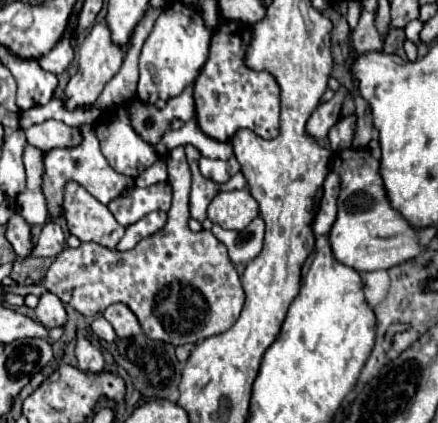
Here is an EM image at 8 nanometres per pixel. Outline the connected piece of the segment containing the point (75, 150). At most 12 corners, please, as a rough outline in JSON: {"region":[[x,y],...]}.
{"region":[[93,126],[81,144],[45,154],[43,194],[61,212],[63,186],[79,182],[101,204],[135,184],[111,170]]}

